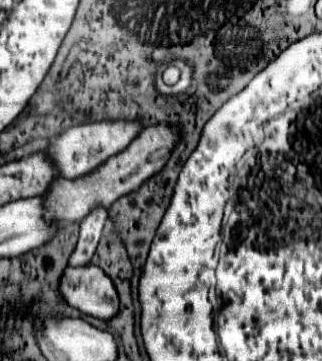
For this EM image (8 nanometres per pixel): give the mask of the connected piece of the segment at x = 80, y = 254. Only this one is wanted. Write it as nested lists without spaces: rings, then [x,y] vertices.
[[[95,206],[87,214],[87,218],[81,220],[81,236],[79,236],[73,256],[69,258],[71,266],[87,266],[91,262],[91,256],[103,234],[105,220],[107,220],[107,208],[103,208],[103,206]]]

